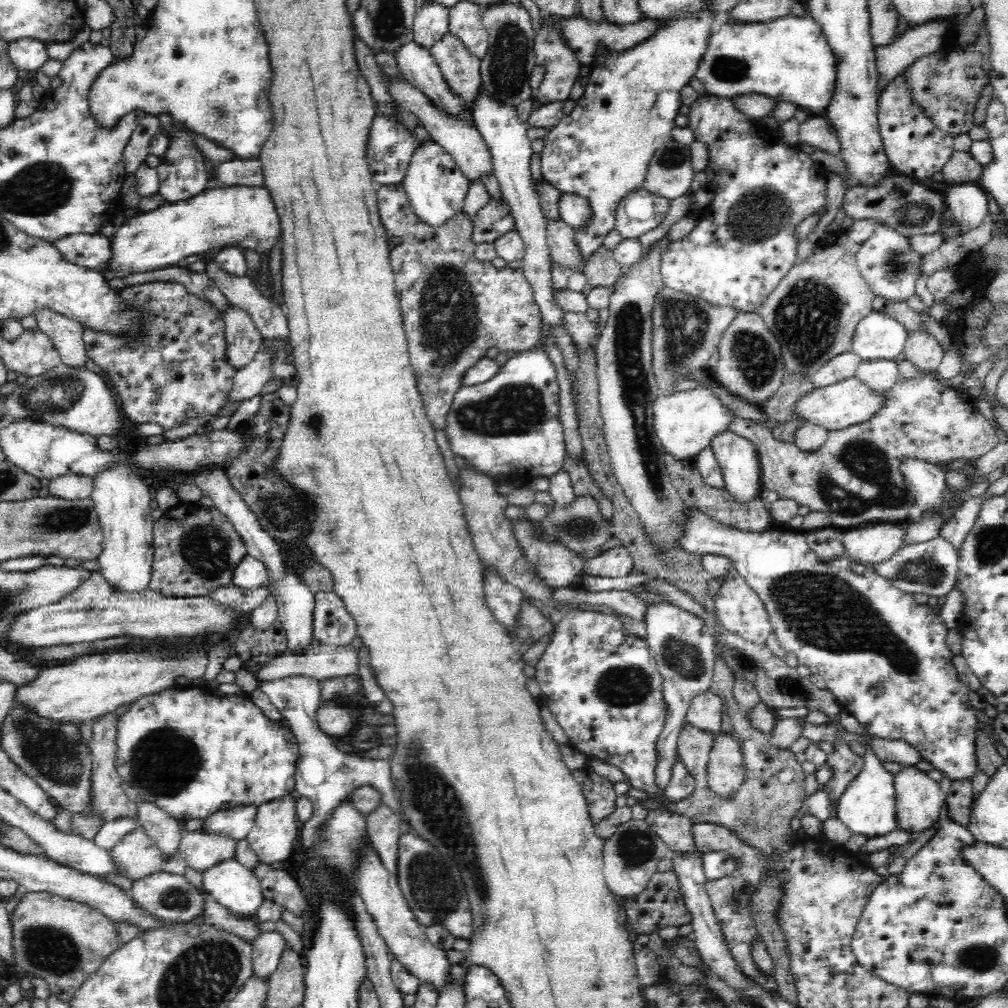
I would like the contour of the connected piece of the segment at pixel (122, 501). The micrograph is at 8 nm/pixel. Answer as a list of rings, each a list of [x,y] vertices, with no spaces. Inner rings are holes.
[[[126,466],[104,469],[94,478],[94,492],[91,499],[99,516],[103,530],[103,549],[98,556],[99,573],[113,586],[113,590],[130,593],[145,591],[151,581],[151,568],[154,558],[152,510],[148,484]]]

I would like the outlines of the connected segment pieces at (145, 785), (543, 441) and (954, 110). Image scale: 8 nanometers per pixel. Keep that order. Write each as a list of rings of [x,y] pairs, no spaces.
[[[192,686],[170,687],[120,711],[115,762],[123,784],[135,787],[138,799],[155,804],[179,822],[204,820],[224,803],[257,807],[290,795],[295,789],[299,745],[285,723],[266,718],[248,698],[224,696],[220,700]]]
[[[540,350],[518,353],[514,358],[501,360],[498,372],[474,386],[464,386],[456,390],[456,395],[446,412],[446,439],[454,456],[462,456],[464,460],[476,466],[478,470],[487,472],[497,478],[532,478],[552,476],[562,470],[562,460],[566,451],[564,431],[559,418],[558,383],[556,369],[549,356]]]
[[[981,30],[977,41],[972,46],[939,50],[913,62],[905,68],[907,86],[913,102],[923,109],[923,114],[933,122],[935,128],[943,130],[951,136],[958,136],[974,125],[974,109],[982,86],[988,82],[990,70],[990,46],[986,32]]]

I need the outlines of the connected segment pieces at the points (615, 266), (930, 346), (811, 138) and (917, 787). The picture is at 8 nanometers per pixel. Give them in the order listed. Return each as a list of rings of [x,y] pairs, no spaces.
[[[602,245],[590,258],[585,258],[582,273],[587,279],[587,285],[592,289],[597,287],[612,288],[619,280],[624,268],[616,262],[614,254]]]
[[[924,330],[908,335],[903,354],[920,374],[938,378],[937,372],[945,353],[940,344]]]
[[[822,114],[811,115],[802,123],[799,137],[804,144],[816,146],[828,154],[837,155],[839,153],[840,143],[836,139],[836,134],[830,127],[828,119]]]
[[[906,767],[902,772],[894,774],[896,819],[897,829],[909,834],[919,834],[929,830],[938,823],[941,816],[941,808],[945,802],[945,795],[940,791],[936,783],[927,772],[916,770],[914,767]]]

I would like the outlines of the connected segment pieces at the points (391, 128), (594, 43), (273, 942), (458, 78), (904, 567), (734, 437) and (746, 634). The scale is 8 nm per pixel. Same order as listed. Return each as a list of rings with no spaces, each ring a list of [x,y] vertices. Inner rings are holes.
[[[376,113],[369,128],[367,142],[367,159],[373,182],[377,187],[381,185],[401,184],[406,176],[408,165],[414,154],[414,138],[406,127],[386,115]]]
[[[553,15],[553,20],[557,22],[557,28],[561,30],[563,40],[567,42],[567,46],[573,50],[577,60],[582,65],[591,65],[594,61],[594,50],[597,50],[598,44],[603,44],[610,51],[621,53],[637,45],[638,42],[645,41],[658,28],[657,21],[649,20],[649,18],[642,19],[636,22],[636,24],[626,23],[625,25],[614,25],[614,23],[609,23],[606,19],[602,22],[588,21],[588,19],[580,16],[567,19]]]
[[[276,929],[260,932],[254,936],[253,945],[253,972],[260,978],[268,978],[279,966],[286,941]]]
[[[451,32],[440,36],[440,40],[428,50],[439,64],[447,88],[472,107],[480,90],[481,60],[471,54]]]
[[[943,537],[930,538],[930,541],[918,542],[918,544],[906,544],[897,550],[892,558],[874,565],[874,570],[886,580],[908,594],[924,593],[928,596],[945,596],[954,586],[959,572],[959,557],[956,549]]]
[[[730,430],[716,434],[710,445],[720,465],[724,490],[740,505],[761,498],[764,488],[755,446]]]
[[[737,571],[730,572],[729,576],[732,577],[724,577],[721,580],[721,588],[713,598],[713,612],[718,618],[719,624],[726,630],[755,642],[755,644],[765,644],[766,637],[773,631],[765,604],[755,590],[742,577],[738,576]]]

